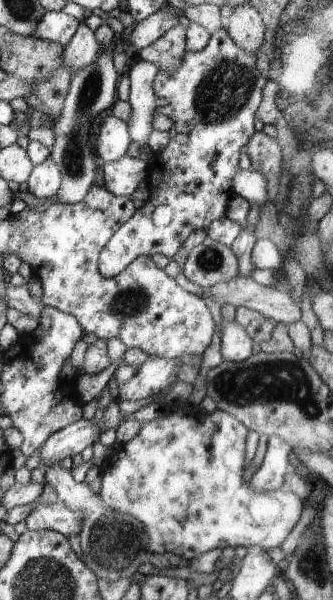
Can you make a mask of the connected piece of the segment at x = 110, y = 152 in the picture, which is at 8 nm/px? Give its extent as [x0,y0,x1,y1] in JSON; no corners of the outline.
[97,115,131,163]

